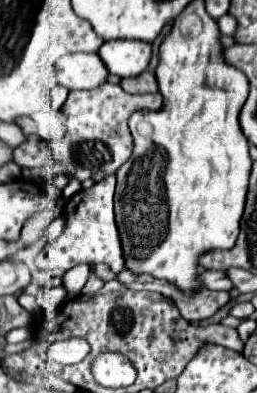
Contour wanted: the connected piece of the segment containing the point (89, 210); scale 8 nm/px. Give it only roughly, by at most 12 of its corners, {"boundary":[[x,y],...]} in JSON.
{"boundary":[[115,174],[63,206],[65,230],[37,266],[63,277],[79,264],[123,270],[113,216]]}

